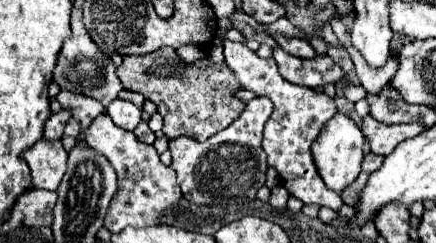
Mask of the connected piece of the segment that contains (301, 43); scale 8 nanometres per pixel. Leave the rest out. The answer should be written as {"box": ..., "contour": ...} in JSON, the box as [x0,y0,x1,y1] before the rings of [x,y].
{"box":[274,34,318,58],"contour":[[[274,34],[276,42],[280,44],[280,48],[284,48],[288,54],[292,56],[298,56],[298,58],[310,58],[310,56],[316,56],[318,52],[310,46],[308,40],[302,40],[302,38],[286,38],[282,34]]]}

